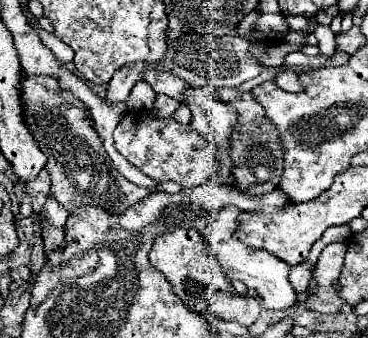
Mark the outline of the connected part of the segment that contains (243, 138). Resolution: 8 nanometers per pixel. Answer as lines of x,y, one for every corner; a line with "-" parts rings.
217,89
217,93
225,103
235,107
239,115
239,127
233,133
233,141
229,141
229,155
237,185
253,197
273,191
283,175
283,145
279,143
279,135
275,135
275,127
263,119
263,107
259,107
257,99
249,91
239,93
237,89

